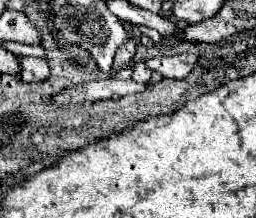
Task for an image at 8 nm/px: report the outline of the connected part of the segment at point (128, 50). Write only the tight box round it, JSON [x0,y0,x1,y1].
[113,21,137,71]

